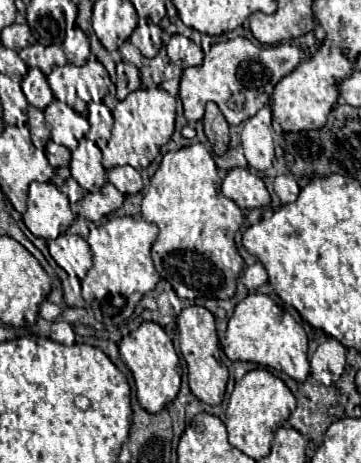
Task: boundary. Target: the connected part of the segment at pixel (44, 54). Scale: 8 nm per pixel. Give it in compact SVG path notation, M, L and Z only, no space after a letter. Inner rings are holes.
M34 43L22 49L19 52L21 59L28 65L28 67L41 68L43 74L51 74L53 66L65 66L67 58L61 46L43 46L39 43Z

